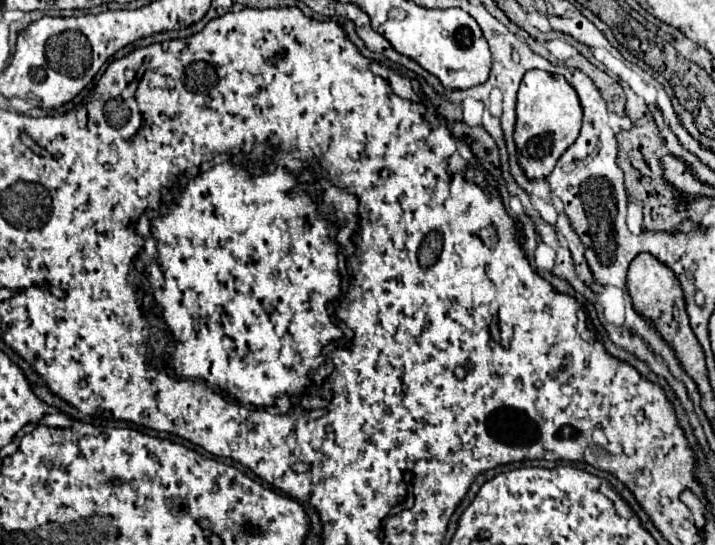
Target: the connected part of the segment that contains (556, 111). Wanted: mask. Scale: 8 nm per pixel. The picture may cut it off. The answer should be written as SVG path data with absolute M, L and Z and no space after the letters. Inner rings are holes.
M530 70L524 74L516 102L514 144L518 164L528 180L542 180L550 176L558 158L578 138L580 126L582 108L574 88L570 88L564 76L552 76L542 70Z

